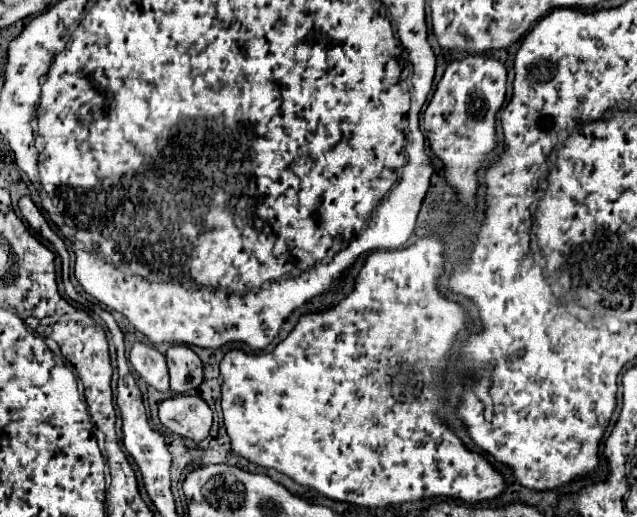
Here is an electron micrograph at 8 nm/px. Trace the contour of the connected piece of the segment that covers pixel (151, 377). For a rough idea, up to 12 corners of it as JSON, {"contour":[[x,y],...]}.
{"contour":[[136,342],[130,362],[148,386],[168,390],[166,356]]}

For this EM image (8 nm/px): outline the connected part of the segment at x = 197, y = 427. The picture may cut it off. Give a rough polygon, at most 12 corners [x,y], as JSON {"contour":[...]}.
{"contour":[[198,394],[162,400],[164,428],[194,442],[208,438],[212,410]]}

